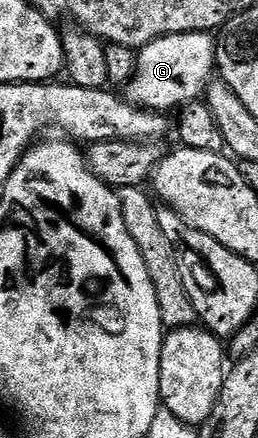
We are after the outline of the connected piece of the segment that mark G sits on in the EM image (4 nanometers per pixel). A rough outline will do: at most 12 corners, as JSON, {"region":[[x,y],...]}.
{"region":[[208,31],[137,51],[127,98],[147,111],[198,102],[217,71]]}

